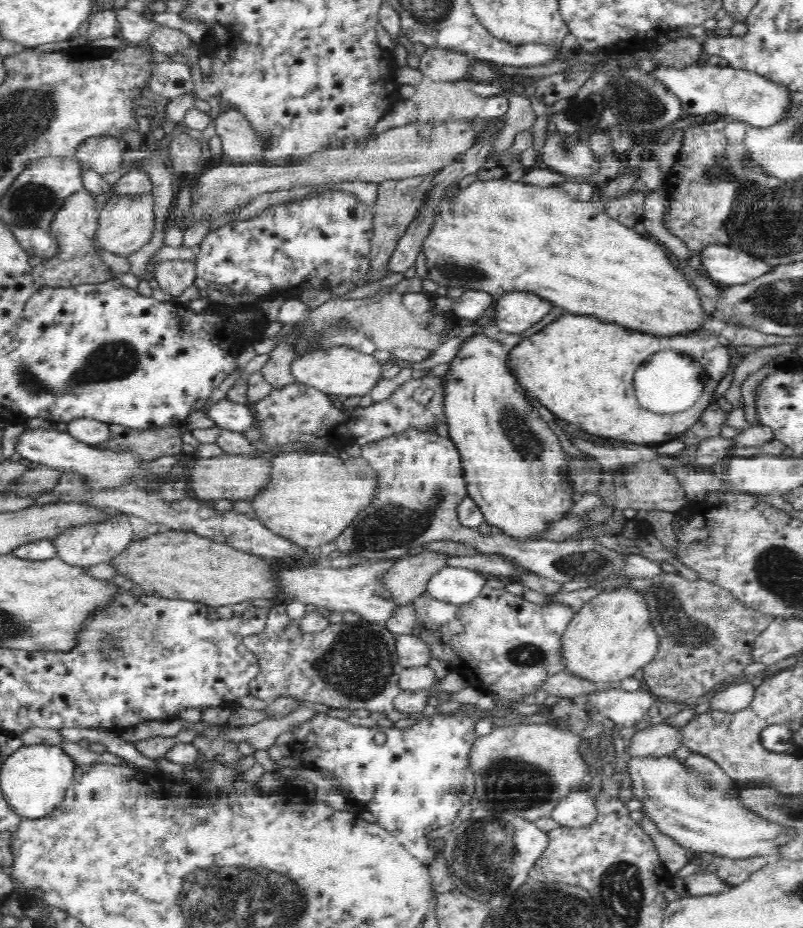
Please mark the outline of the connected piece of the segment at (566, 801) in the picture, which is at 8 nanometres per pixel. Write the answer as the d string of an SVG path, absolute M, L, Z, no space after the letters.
M582 788L572 791L558 802L551 815L560 825L574 828L588 826L597 820L596 798Z

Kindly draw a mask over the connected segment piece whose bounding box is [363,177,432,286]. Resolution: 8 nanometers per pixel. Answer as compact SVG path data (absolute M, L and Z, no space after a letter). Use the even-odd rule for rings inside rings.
M415 177L402 181L388 181L380 183L378 207L374 207L374 232L370 238L367 259L366 278L364 286L380 284L393 274L391 260L396 252L398 242L404 236L409 224L416 218L420 204L422 204L429 182L432 177Z

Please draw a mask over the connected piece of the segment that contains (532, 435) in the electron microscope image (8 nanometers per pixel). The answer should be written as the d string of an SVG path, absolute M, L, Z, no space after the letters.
M474 334L468 338L460 346L457 356L452 360L450 369L445 375L449 378L449 385L446 386L446 415L449 419L450 441L454 441L454 444L458 447L462 455L462 467L464 467L465 479L466 483L468 483L467 495L478 504L483 514L483 522L494 526L494 528L498 528L502 534L513 538L515 541L528 542L546 536L556 522L564 520L570 514L570 507L572 506L574 508L574 502L577 499L575 496L576 489L574 489L573 474L572 469L570 469L571 456L564 452L559 436L556 434L556 429L548 422L543 412L540 412L538 408L532 408L528 404L528 398L524 398L528 394L524 392L524 389L517 384L515 378L508 372L506 368L506 355L507 351L498 340L488 338L484 334Z

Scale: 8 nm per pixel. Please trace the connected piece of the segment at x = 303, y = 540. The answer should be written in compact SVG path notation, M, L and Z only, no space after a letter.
M298 450L279 453L272 462L274 463L273 481L264 493L252 500L254 512L264 526L302 549L314 550L322 544L332 543L378 498L380 476L370 459L362 455L349 456L342 460L339 456L327 452Z

